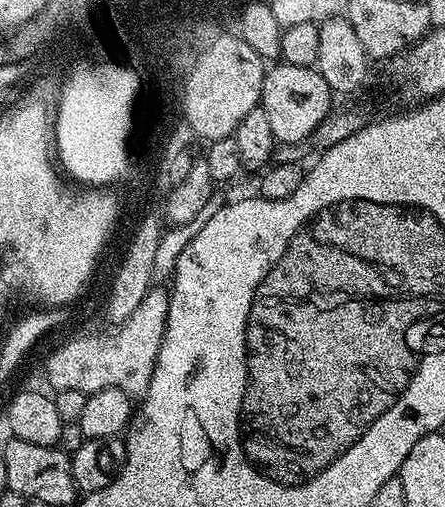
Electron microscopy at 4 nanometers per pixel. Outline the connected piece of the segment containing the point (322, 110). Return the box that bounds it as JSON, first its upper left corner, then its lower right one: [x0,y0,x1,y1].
[259,62,334,145]

